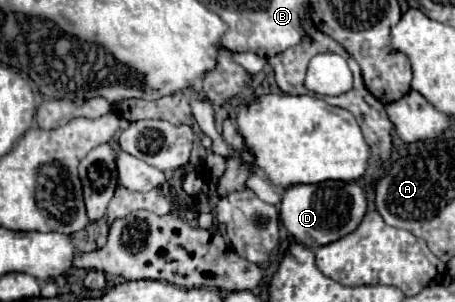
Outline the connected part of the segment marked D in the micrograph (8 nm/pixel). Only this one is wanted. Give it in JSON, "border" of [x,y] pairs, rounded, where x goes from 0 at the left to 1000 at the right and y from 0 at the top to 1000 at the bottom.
{"border":[[[785,606],[736,613],[644,613],[626,626],[618,666],[618,732],[631,765],[675,811],[684,831],[697,831],[710,811],[745,798],[763,772],[776,772],[807,705],[807,639]]]}

